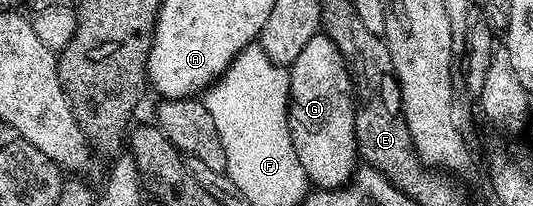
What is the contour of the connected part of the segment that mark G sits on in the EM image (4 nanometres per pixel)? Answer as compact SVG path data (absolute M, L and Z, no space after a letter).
M318 32L315 37L308 39L308 44L300 50L300 55L288 67L288 87L290 89L290 134L292 135L292 147L296 151L296 159L300 159L300 167L304 167L306 180L311 186L322 189L339 189L342 185L349 185L355 169L359 168L360 161L358 155L358 144L356 143L356 131L354 130L354 85L350 81L350 73L346 69L344 59L332 43L332 39L327 37L325 32Z

